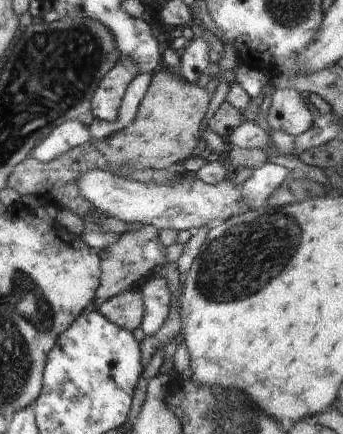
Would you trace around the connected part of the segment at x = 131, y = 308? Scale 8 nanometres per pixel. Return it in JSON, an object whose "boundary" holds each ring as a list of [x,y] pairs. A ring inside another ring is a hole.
{"boundary":[[[126,290],[106,300],[96,308],[108,321],[129,332],[141,328],[144,319],[145,300],[140,292]]]}

